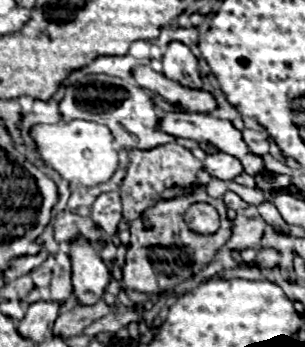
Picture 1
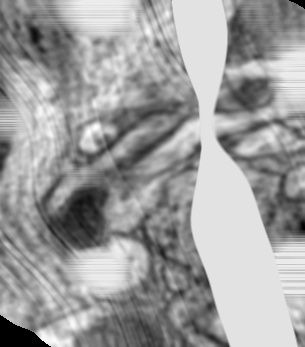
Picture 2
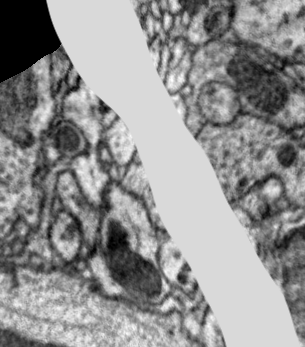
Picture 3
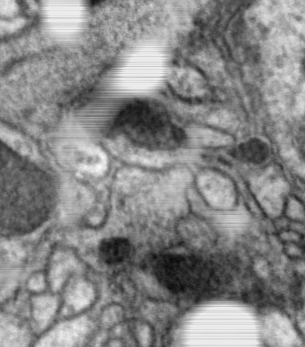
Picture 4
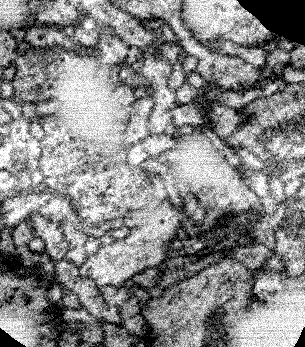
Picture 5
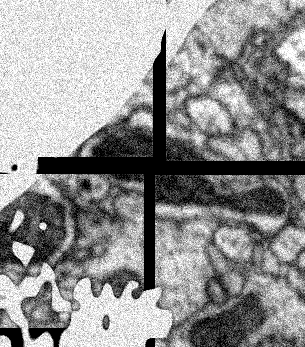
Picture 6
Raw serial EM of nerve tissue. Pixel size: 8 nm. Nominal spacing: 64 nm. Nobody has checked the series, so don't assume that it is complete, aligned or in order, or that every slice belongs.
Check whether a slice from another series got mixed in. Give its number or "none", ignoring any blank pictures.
5

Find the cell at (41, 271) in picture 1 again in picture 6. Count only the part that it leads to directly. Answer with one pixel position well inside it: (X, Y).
(45, 313)

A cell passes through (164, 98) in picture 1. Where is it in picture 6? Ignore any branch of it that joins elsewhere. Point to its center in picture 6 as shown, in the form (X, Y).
(242, 147)

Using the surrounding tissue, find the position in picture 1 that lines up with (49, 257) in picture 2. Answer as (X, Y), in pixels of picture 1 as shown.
(52, 82)

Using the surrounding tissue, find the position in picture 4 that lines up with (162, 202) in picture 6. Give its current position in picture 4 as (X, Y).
(150, 155)

